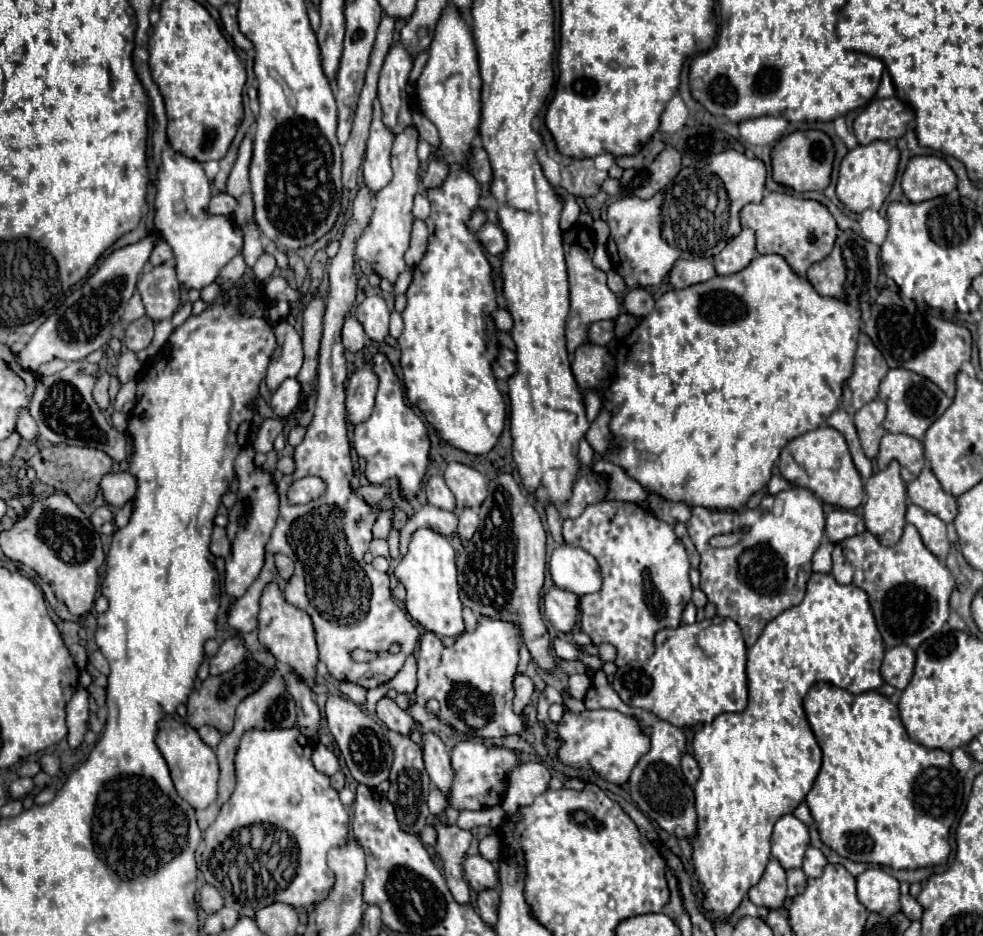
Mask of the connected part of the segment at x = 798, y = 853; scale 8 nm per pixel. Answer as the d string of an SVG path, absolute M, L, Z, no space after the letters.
M784 815L776 821L772 831L772 857L780 861L784 869L802 867L804 851L810 843L806 825L794 815Z

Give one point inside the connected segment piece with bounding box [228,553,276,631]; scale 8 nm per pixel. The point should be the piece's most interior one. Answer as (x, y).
(243, 616)

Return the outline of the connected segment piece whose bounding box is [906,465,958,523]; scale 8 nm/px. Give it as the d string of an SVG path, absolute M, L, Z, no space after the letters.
M928 465L922 469L922 473L914 481L908 483L906 493L914 505L940 517L944 523L954 521L954 517L958 513L956 499L942 489L942 485L938 483L938 479L934 477L934 473Z

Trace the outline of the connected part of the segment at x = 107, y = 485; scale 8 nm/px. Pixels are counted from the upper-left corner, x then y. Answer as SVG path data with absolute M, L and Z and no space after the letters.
M128 471L108 473L100 481L100 491L108 505L122 507L132 499L132 493L136 493L136 481L132 481L132 475Z

